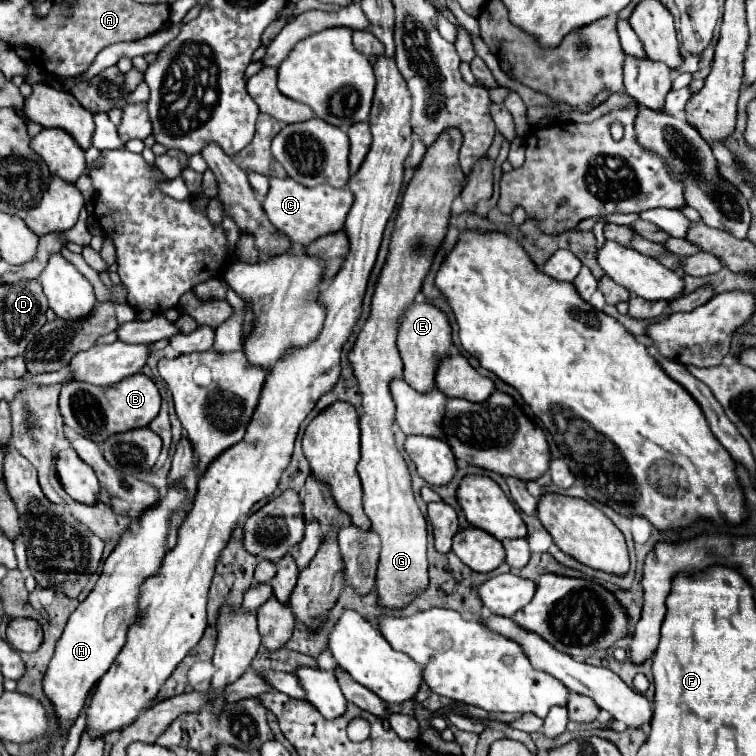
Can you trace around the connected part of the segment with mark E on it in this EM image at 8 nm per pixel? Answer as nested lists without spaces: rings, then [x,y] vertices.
[[[414,303],[406,309],[406,313],[400,319],[400,331],[398,331],[398,349],[404,361],[404,381],[424,393],[424,391],[432,391],[434,381],[436,381],[436,371],[442,359],[446,359],[450,355],[450,347],[452,347],[452,333],[450,333],[450,323],[446,319],[446,315],[430,305],[430,303]]]

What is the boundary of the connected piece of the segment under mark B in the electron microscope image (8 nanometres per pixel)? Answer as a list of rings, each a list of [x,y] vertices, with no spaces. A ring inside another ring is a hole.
[[[136,373],[112,387],[98,387],[98,385],[74,381],[74,383],[62,385],[62,391],[60,391],[60,415],[64,423],[76,433],[96,443],[102,443],[106,437],[114,433],[148,425],[158,415],[158,411],[160,411],[158,387],[144,373]],[[92,401],[96,403],[96,409],[100,411],[92,411]]]

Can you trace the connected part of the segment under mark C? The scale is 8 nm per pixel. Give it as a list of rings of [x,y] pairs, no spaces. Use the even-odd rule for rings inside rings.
[[[270,177],[270,189],[268,189],[268,195],[266,195],[262,207],[264,207],[264,213],[268,215],[270,223],[280,233],[286,233],[286,237],[290,241],[310,245],[314,239],[322,237],[330,231],[342,229],[352,201],[354,201],[354,197],[352,197],[350,189],[336,189],[336,187],[328,187],[328,185],[302,187],[292,177],[286,177],[286,179]]]

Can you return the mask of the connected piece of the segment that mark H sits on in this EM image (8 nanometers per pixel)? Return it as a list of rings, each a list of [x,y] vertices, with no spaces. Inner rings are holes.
[[[182,483],[168,485],[166,495],[160,497],[160,503],[144,511],[136,519],[134,529],[128,527],[116,545],[116,549],[104,561],[104,569],[90,591],[90,595],[76,607],[70,615],[60,641],[56,643],[56,653],[50,661],[50,667],[44,675],[44,693],[54,703],[56,715],[64,729],[68,729],[84,707],[84,699],[92,685],[110,669],[114,657],[126,643],[126,633],[130,623],[136,621],[136,599],[140,597],[140,587],[144,579],[156,575],[164,555],[168,551],[168,523],[172,515],[184,507],[188,491],[184,493]]]

